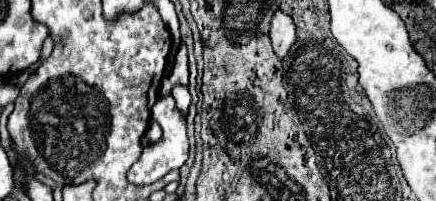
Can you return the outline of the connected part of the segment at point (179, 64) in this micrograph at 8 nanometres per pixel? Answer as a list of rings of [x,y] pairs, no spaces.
[[[181,42],[179,50],[175,55],[175,65],[169,77],[163,79],[161,95],[167,95],[176,85],[189,84],[188,50],[184,42]]]

